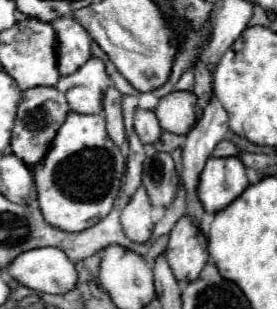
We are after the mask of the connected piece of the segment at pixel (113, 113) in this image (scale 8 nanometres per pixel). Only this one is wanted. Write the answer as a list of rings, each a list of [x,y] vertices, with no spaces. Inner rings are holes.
[[[109,88],[103,102],[103,116],[107,120],[107,134],[109,138],[121,146],[125,142],[125,128],[123,128],[123,114],[121,114],[121,92],[117,88]]]

